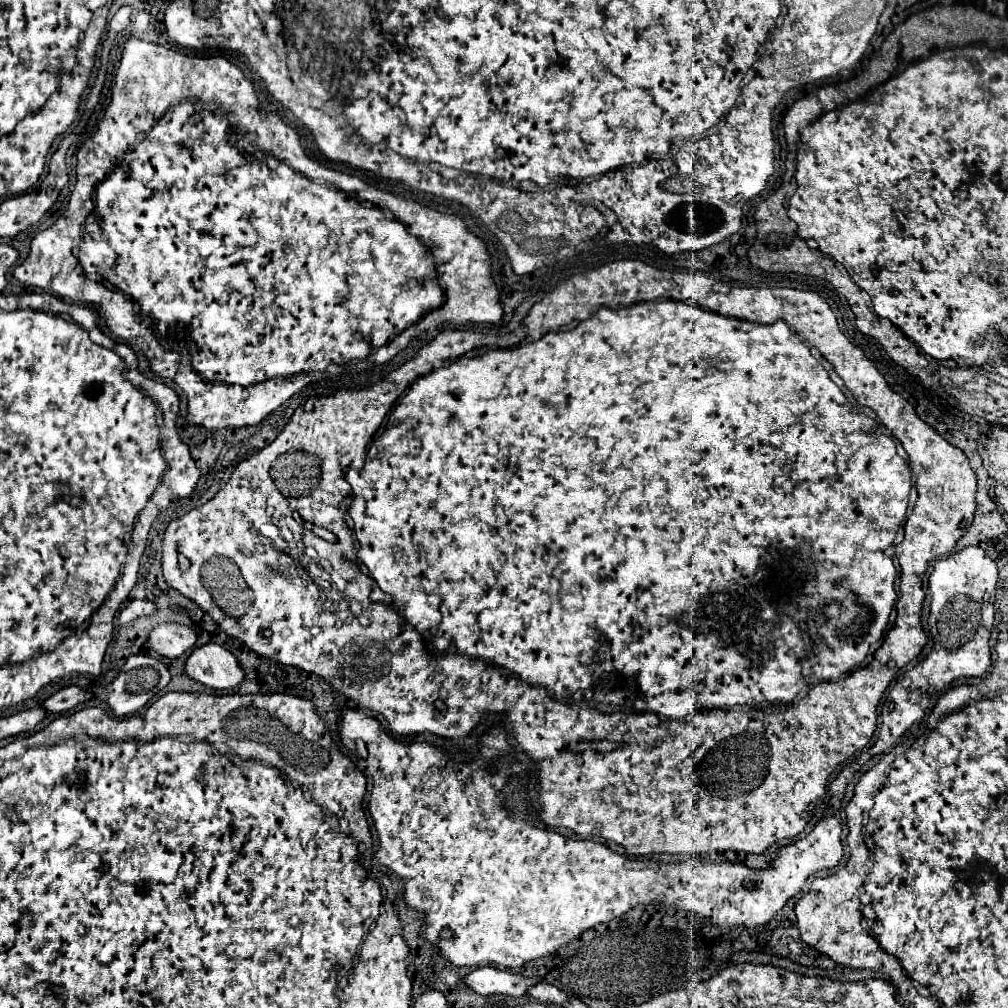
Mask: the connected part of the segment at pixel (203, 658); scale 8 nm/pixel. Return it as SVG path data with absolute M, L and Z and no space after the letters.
M219 644L195 648L185 662L185 674L213 690L233 690L243 680L237 658Z

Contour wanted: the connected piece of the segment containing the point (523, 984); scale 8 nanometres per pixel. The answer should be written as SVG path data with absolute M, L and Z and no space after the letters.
M483 966L467 974L465 978L467 988L475 990L481 996L491 994L505 994L511 998L521 998L527 994L527 990L535 984L531 978L523 978L519 974L511 974L507 970L499 970L493 966Z

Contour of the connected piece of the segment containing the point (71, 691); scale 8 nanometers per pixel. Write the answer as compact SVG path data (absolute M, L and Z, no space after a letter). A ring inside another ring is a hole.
M67 686L67 688L61 688L57 694L53 694L51 698L47 698L43 702L43 708L47 712L61 714L61 712L67 712L67 710L75 708L81 702L87 702L89 698L91 698L91 692L87 692L79 686Z

